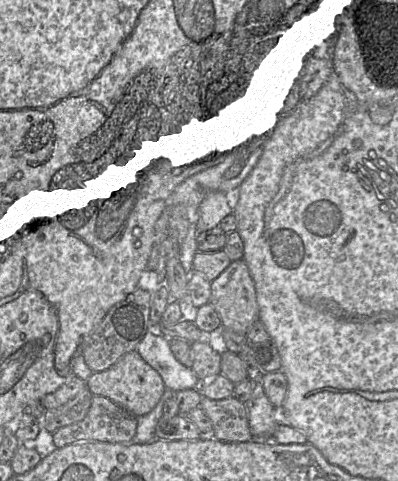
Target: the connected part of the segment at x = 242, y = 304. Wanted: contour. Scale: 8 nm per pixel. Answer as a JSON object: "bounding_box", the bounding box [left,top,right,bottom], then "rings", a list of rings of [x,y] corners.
{"bounding_box":[210,259,260,334],"rings":[[[244,259],[232,261],[211,281],[210,303],[221,318],[221,325],[239,334],[246,334],[249,326],[260,319],[255,283]]]}

